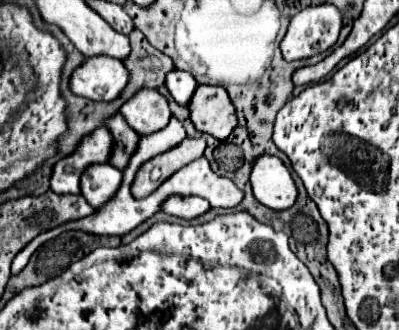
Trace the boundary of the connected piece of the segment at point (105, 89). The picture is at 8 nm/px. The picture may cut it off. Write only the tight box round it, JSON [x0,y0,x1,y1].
[70,55,126,101]

